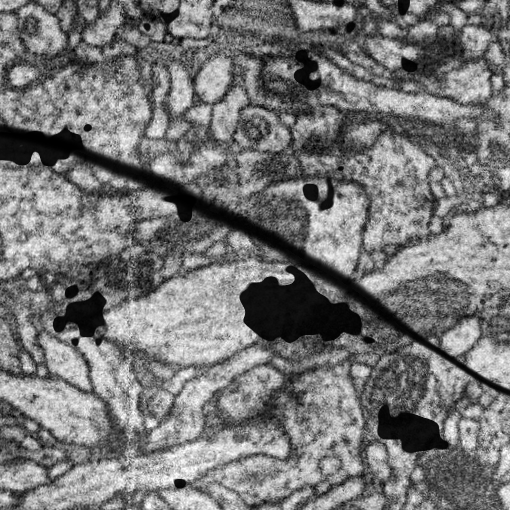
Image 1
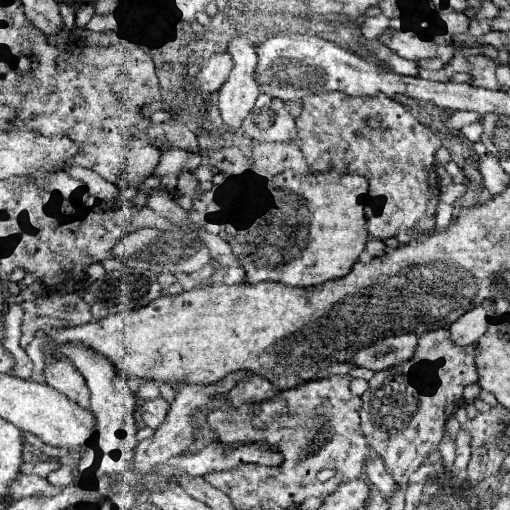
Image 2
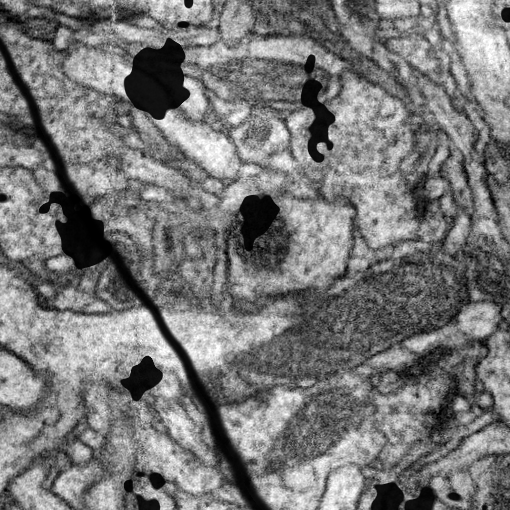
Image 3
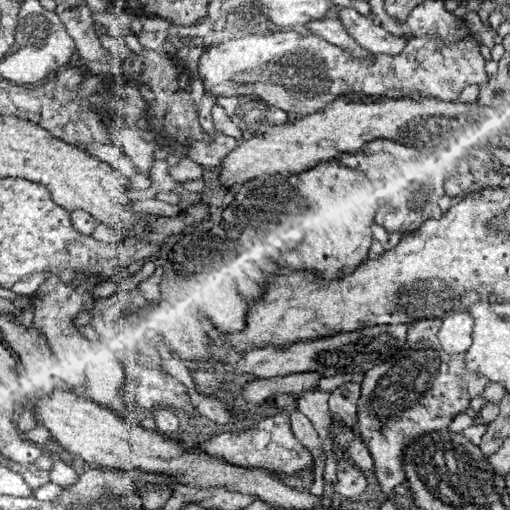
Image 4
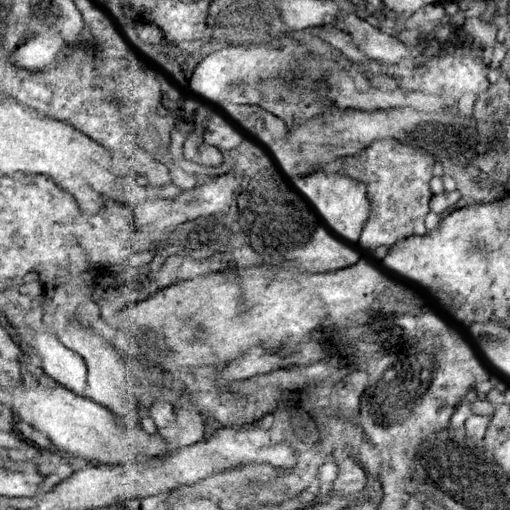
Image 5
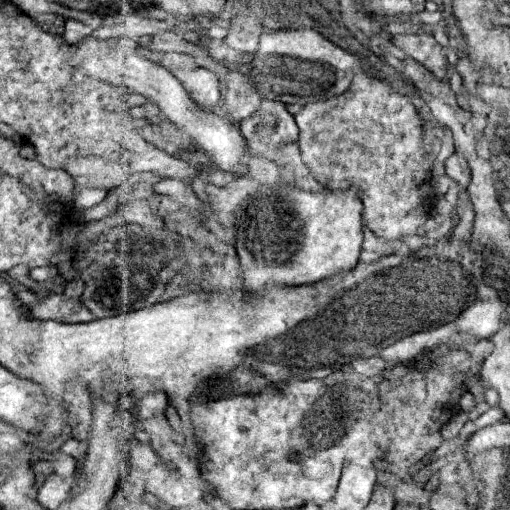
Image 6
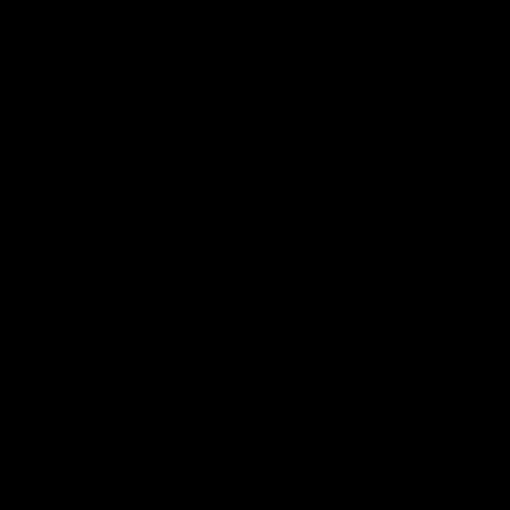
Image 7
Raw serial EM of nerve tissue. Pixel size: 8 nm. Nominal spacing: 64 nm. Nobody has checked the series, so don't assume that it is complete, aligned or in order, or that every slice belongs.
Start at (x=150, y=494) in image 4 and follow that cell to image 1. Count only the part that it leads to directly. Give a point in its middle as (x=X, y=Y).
(x=153, y=504)

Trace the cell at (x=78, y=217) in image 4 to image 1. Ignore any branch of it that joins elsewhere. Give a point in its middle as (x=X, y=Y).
(x=81, y=174)

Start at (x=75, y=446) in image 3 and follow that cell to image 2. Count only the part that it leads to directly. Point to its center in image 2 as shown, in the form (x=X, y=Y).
(x=64, y=476)

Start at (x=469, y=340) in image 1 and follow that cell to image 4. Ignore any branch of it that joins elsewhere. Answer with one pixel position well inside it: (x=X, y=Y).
(x=455, y=334)

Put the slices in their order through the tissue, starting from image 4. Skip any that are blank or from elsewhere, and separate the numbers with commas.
4, 5, 1, 2, 6, 3

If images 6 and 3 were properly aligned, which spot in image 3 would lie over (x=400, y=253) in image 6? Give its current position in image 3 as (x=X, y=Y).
(x=392, y=258)

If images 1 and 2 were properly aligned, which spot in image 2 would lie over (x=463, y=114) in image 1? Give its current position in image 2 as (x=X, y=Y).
(x=469, y=101)

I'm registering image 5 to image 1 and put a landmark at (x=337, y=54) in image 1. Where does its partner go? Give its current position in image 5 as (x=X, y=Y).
(x=336, y=49)

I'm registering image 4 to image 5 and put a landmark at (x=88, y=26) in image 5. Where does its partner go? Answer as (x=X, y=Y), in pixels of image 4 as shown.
(x=74, y=40)

